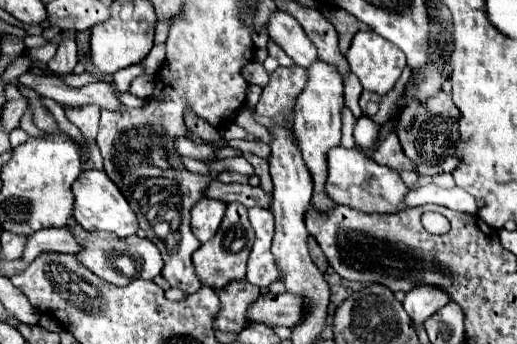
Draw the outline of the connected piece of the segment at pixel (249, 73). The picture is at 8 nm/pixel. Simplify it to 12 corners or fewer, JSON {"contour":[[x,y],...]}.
{"contour":[[256,61],[242,69],[248,83],[268,83],[268,73]]}

